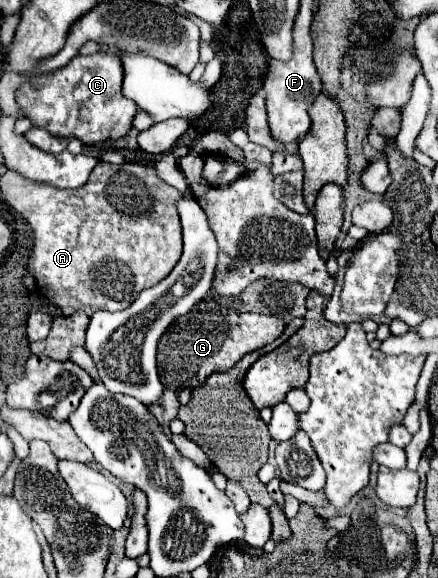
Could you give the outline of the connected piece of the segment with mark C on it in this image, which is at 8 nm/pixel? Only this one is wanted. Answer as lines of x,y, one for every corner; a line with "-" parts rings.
96,52
90,56
76,56
76,58
72,58
72,62
68,62
68,66
48,72
48,74
38,74
36,78
24,82
16,92
16,102
24,110
24,116
34,122
34,126
46,128
54,136
78,138
84,144
96,144
96,142
104,142
104,140
122,138
132,128
136,104
132,100
124,98
120,90
122,90
120,58
116,54

